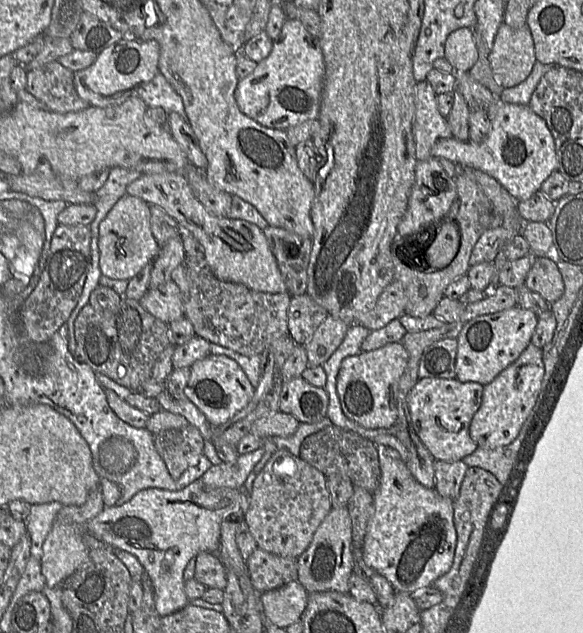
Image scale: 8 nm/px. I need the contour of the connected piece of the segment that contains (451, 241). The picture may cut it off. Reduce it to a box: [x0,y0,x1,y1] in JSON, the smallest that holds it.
[424,221,460,269]

